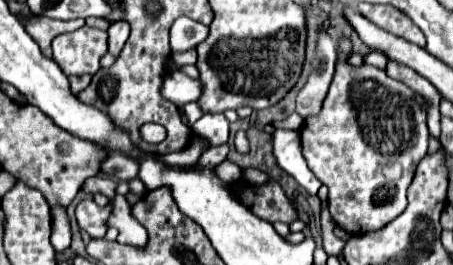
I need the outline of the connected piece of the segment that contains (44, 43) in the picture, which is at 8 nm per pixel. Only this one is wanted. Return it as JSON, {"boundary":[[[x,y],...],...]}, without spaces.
{"boundary":[[[34,16],[28,24],[26,24],[26,32],[36,40],[36,44],[40,46],[42,54],[46,58],[52,58],[50,54],[50,42],[56,34],[64,34],[64,32],[72,32],[76,28],[84,26],[84,20],[52,20],[52,18],[44,18],[44,16]]]}

